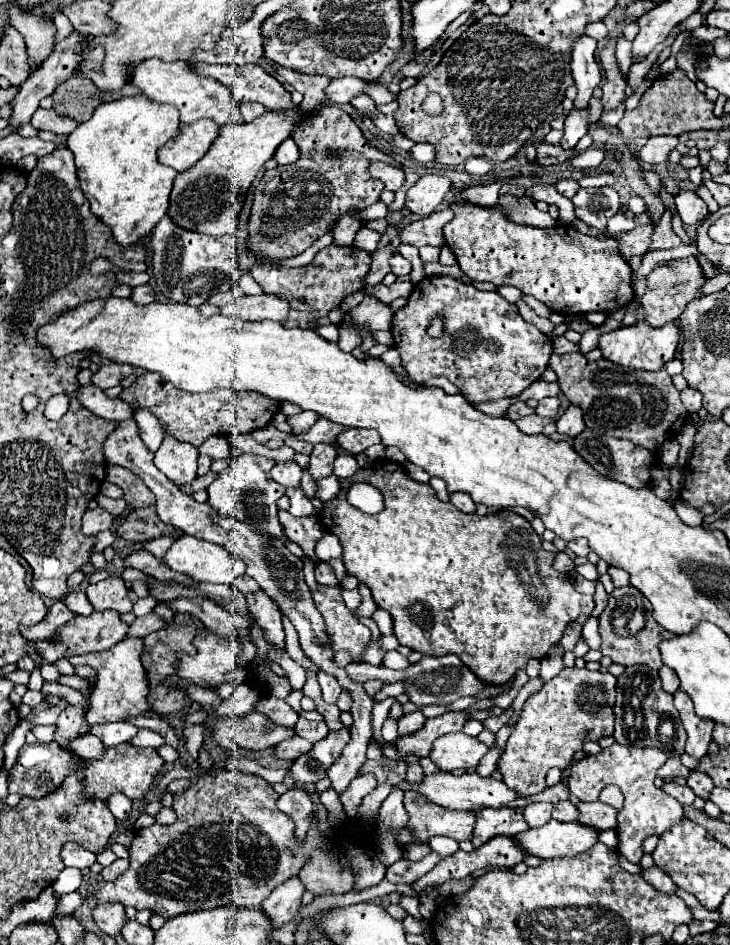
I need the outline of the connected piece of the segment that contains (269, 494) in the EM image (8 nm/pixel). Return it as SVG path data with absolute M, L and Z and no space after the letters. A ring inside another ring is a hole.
M240 454L230 462L230 466L218 474L218 478L208 486L208 502L222 516L232 516L244 522L250 522L258 530L266 530L272 536L278 536L286 542L284 530L278 522L278 506L276 500L284 496L286 490L278 484L270 484L270 470L274 468L274 460L256 456L256 454Z

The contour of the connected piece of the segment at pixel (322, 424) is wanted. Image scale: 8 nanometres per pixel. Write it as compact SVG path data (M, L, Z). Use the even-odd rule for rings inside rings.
M320 416L320 418L316 420L316 424L314 424L308 432L304 432L304 434L300 434L300 436L296 436L296 438L304 440L304 442L310 442L310 444L330 444L330 446L336 446L336 448L338 448L336 438L338 438L338 434L342 434L344 430L346 430L346 426L338 426L336 422L332 422L332 420L324 418L324 416Z

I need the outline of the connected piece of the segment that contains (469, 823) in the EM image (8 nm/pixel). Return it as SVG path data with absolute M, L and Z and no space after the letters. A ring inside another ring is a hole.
M404 792L404 806L410 816L408 828L414 830L414 836L422 842L428 842L432 836L448 836L456 842L470 840L476 812L454 812L442 806L434 806L426 802L422 794L406 794Z

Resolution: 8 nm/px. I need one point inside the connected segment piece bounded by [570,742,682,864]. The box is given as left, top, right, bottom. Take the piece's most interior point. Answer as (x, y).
(648, 810)

